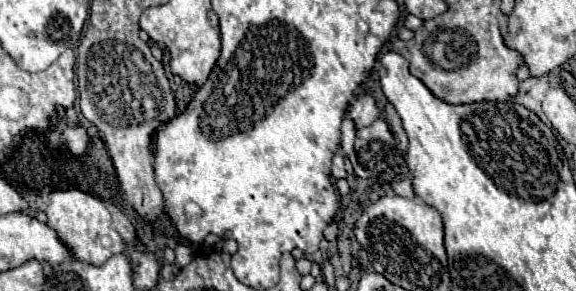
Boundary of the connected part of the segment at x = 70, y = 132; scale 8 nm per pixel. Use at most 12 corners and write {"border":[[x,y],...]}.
{"border":[[68,124],[64,144],[72,154],[82,156],[88,146],[86,130]]}

